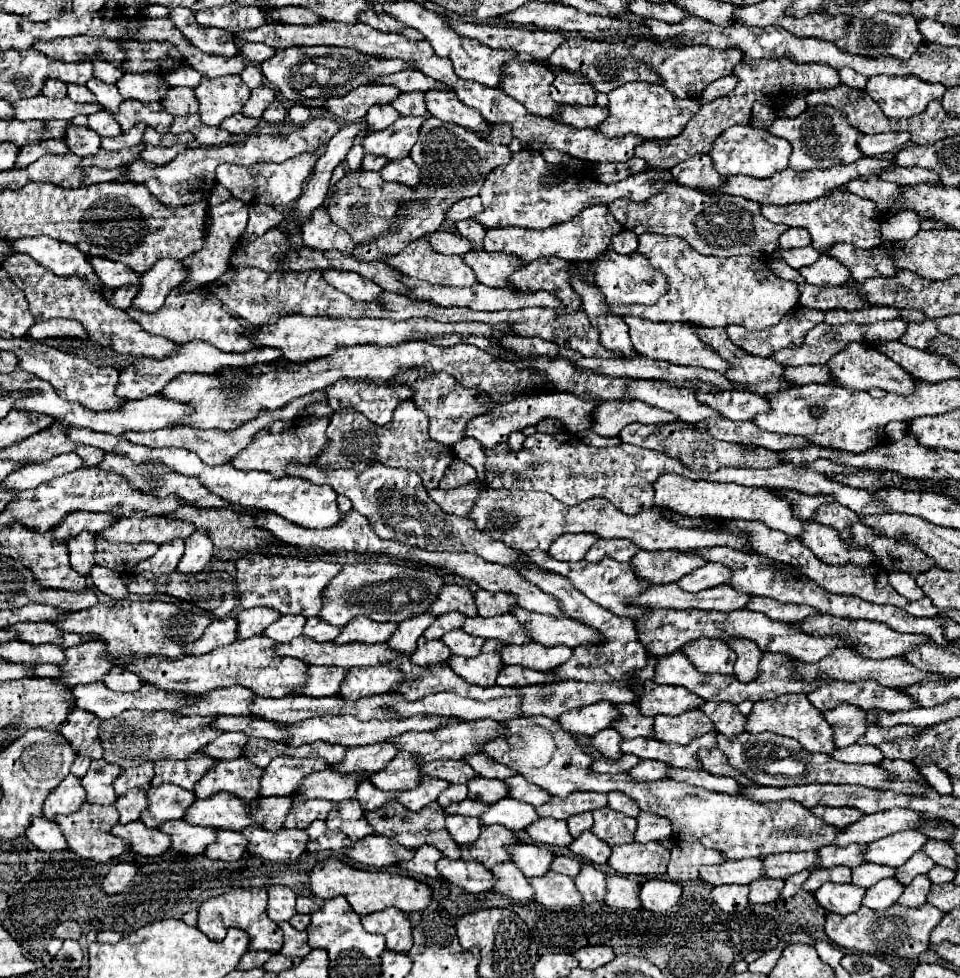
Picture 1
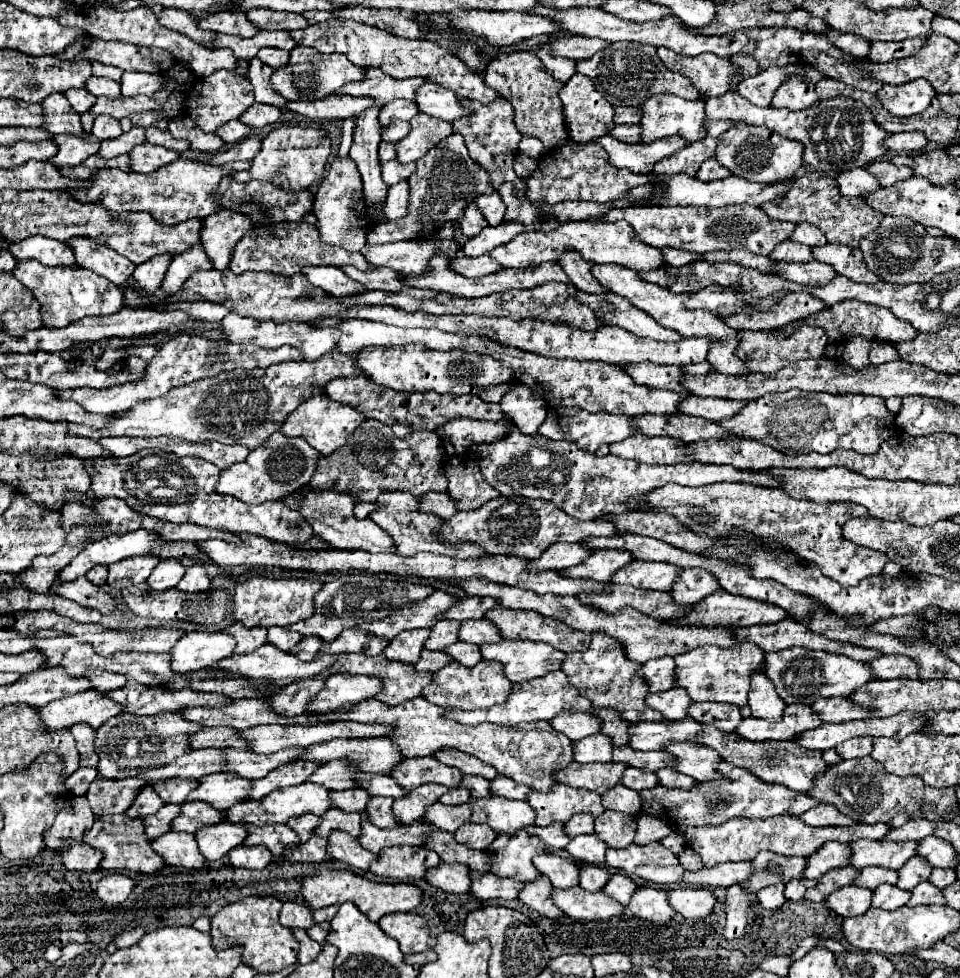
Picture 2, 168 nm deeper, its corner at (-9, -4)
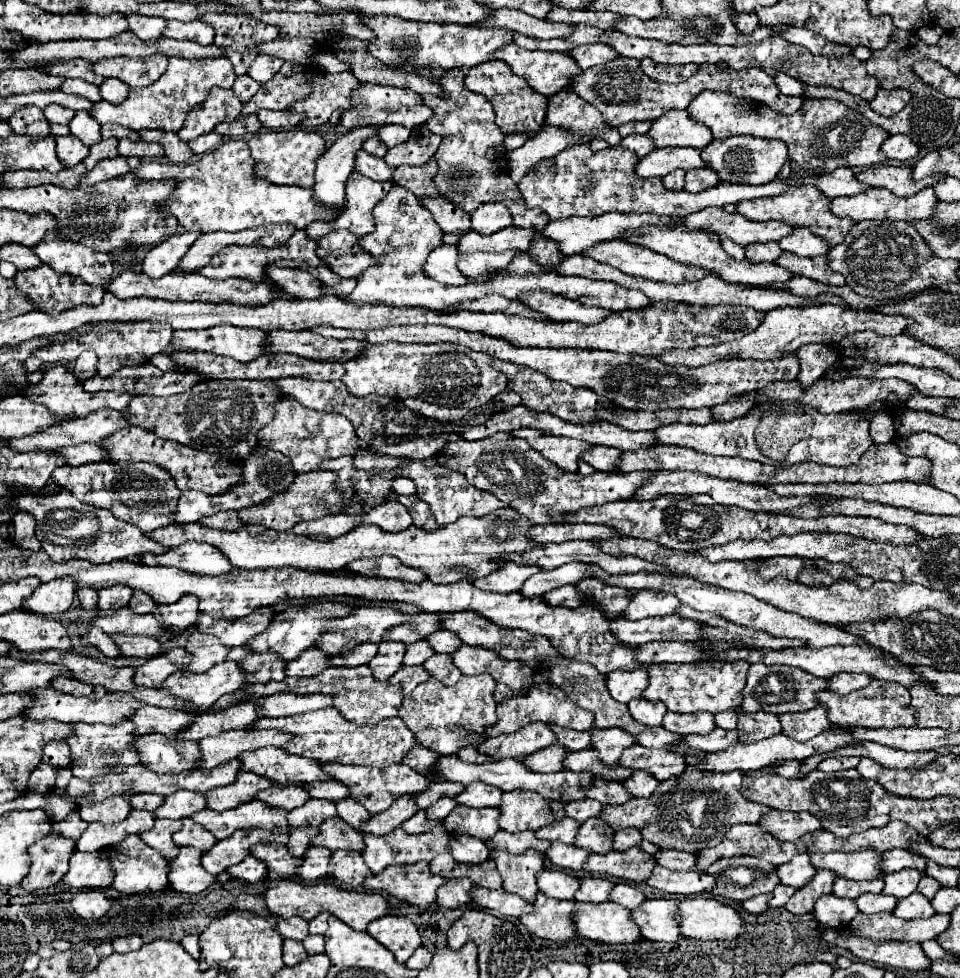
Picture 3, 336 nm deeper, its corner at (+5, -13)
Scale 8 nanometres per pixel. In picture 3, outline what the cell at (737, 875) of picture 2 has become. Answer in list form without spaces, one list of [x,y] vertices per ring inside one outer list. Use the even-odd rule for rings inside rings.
[[[660,865],[652,871],[652,877],[646,881],[650,887],[656,887],[660,891],[672,893],[672,895],[702,895],[708,891],[708,887],[714,887],[716,879],[700,873],[700,871],[668,871]]]

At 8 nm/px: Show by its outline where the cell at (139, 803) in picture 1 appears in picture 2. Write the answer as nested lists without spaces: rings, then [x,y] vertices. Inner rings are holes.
[[[164,804],[154,816],[144,816],[144,832],[150,840],[166,834],[170,830],[170,822],[180,814],[178,804]]]

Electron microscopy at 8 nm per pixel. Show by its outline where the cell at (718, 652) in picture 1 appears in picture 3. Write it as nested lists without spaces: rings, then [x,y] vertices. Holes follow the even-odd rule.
[[[698,661],[698,663],[650,665],[646,669],[650,683],[644,689],[642,697],[648,701],[662,701],[674,713],[738,711],[742,703],[742,689],[746,685],[748,667],[750,665],[746,661],[734,661],[734,663]]]

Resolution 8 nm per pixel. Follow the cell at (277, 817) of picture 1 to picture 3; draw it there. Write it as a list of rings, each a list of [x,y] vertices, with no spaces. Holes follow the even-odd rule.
[[[292,829],[290,831],[290,843],[288,843],[288,851],[294,855],[294,857],[304,857],[304,853],[312,847],[310,841],[312,837],[316,837],[318,829]]]

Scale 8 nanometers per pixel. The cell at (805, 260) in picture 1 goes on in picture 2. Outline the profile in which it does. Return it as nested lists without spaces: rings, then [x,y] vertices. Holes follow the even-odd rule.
[[[792,240],[778,244],[778,248],[770,254],[770,258],[780,260],[780,262],[812,262],[814,260],[810,246],[796,244]]]

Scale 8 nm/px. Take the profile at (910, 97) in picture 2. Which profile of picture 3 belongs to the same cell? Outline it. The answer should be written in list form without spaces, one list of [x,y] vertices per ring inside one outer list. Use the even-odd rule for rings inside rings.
[[[880,87],[876,97],[870,101],[870,107],[876,113],[880,113],[880,115],[890,117],[890,115],[900,113],[906,107],[908,101],[910,101],[910,93],[906,89],[892,89],[892,91],[888,91],[888,89]]]

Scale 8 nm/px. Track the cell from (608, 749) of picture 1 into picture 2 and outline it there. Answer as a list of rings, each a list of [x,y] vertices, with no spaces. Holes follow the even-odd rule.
[[[592,734],[574,742],[574,760],[580,764],[588,762],[612,762],[614,744],[608,736]]]

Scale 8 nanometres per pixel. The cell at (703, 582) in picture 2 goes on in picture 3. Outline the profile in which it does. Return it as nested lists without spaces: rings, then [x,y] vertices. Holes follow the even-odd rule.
[[[638,591],[636,597],[630,601],[624,617],[628,621],[638,621],[644,617],[662,617],[672,615],[680,601],[670,593],[656,593],[656,591]]]

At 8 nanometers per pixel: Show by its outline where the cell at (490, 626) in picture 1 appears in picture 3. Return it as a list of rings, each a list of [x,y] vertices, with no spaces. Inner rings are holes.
[[[444,629],[432,633],[432,637],[426,637],[426,641],[428,641],[428,645],[432,645],[432,649],[434,649],[436,653],[448,653],[448,655],[452,655],[452,653],[458,649],[458,645],[462,643],[462,641],[456,637],[456,633],[444,631]]]

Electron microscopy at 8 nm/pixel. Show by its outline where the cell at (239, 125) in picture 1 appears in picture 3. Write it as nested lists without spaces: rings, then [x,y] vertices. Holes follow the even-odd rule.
[[[212,131],[212,133],[206,133],[206,135],[196,137],[196,141],[190,141],[188,145],[190,145],[192,153],[202,155],[202,153],[208,153],[208,151],[216,149],[216,147],[218,147],[218,145],[222,145],[222,143],[224,143],[224,137],[222,137],[222,135],[218,135],[216,131]]]

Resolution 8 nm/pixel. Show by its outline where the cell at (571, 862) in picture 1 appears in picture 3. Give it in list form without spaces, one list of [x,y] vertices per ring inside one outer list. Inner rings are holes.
[[[588,877],[582,879],[580,891],[576,893],[576,901],[582,903],[606,903],[610,901],[610,891],[614,883],[608,879],[598,879],[598,877]]]

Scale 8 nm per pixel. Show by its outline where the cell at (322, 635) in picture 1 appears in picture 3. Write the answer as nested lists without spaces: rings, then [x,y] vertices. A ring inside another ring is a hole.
[[[262,653],[262,655],[252,655],[240,659],[240,667],[244,673],[248,673],[248,683],[246,685],[256,685],[256,683],[268,683],[268,681],[282,681],[284,675],[284,661],[276,657],[274,653]]]

